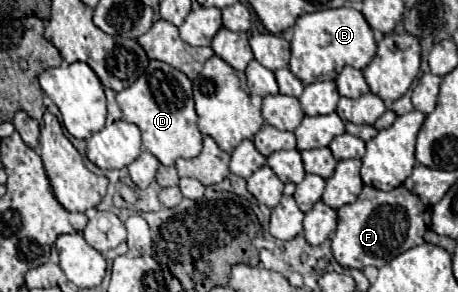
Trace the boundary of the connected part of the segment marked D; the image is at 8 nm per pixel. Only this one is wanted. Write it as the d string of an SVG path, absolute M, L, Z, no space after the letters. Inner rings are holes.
M149 61L145 73L127 89L117 93L117 103L127 123L135 123L143 135L143 147L151 151L163 165L173 165L179 157L189 159L201 153L201 133L191 93L191 81L179 69Z

